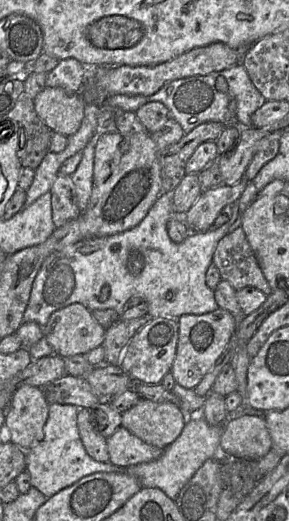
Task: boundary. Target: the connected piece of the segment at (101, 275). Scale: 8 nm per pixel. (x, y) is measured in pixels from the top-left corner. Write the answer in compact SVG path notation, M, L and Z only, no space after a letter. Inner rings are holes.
M173 191L161 193L145 218L135 227L124 232L84 239L49 255L40 267L32 284L30 298L25 309L23 322L35 322L44 327L51 314L73 303L80 303L90 312L112 309L120 316L125 310L125 303L138 296L148 305L148 314L153 318L178 319L182 315L201 315L216 310L214 290L205 281L208 267L212 263L218 241L229 232L229 228L240 218L238 203L231 204L232 216L219 228L208 231L190 230L187 238L177 244L168 234L167 223L176 213L173 209Z

